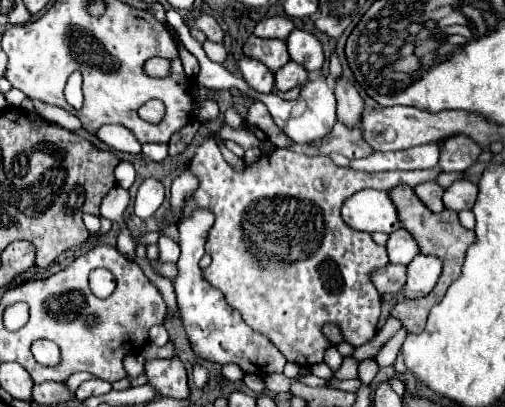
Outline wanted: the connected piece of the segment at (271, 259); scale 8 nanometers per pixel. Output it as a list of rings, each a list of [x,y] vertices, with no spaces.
[[[206,138],[202,144],[198,144],[196,154],[194,154],[194,158],[190,160],[190,168],[192,168],[192,172],[200,178],[200,186],[198,186],[194,198],[192,198],[192,204],[194,204],[194,206],[186,206],[184,218],[190,216],[190,212],[192,212],[194,208],[208,208],[208,210],[212,210],[214,216],[216,216],[216,222],[214,222],[212,230],[208,232],[208,240],[206,240],[206,252],[212,256],[212,264],[210,264],[206,270],[202,270],[204,280],[208,280],[212,286],[220,288],[222,294],[226,296],[226,302],[228,302],[234,310],[238,310],[238,312],[242,314],[244,322],[246,322],[250,328],[254,328],[256,332],[264,334],[264,336],[286,356],[288,362],[296,362],[296,364],[306,366],[306,368],[312,366],[312,364],[320,364],[320,362],[324,360],[326,348],[332,346],[332,342],[322,334],[322,326],[324,326],[324,324],[336,324],[336,326],[340,328],[340,332],[342,332],[342,340],[344,340],[344,342],[348,342],[348,344],[352,344],[352,346],[362,346],[362,344],[366,344],[368,340],[372,340],[372,338],[376,336],[376,324],[378,324],[378,318],[380,318],[380,294],[378,294],[378,290],[374,288],[374,284],[372,284],[372,280],[370,280],[370,274],[372,274],[372,270],[378,270],[378,268],[388,266],[388,254],[386,254],[386,248],[378,246],[378,244],[372,240],[372,236],[370,236],[368,232],[360,232],[360,230],[354,230],[354,228],[350,228],[348,224],[344,224],[344,220],[342,220],[342,216],[340,216],[342,202],[344,202],[348,196],[352,196],[352,194],[356,194],[358,190],[364,190],[364,188],[386,190],[386,192],[392,190],[392,188],[396,188],[396,186],[400,186],[400,184],[406,184],[406,186],[410,186],[410,188],[416,188],[416,184],[434,182],[434,180],[442,174],[442,168],[440,168],[440,166],[434,166],[434,168],[430,168],[430,170],[414,170],[414,172],[372,172],[372,174],[370,174],[370,172],[358,172],[358,170],[352,170],[352,168],[340,168],[340,166],[336,166],[336,164],[332,162],[332,158],[328,158],[328,156],[314,156],[314,158],[310,158],[310,156],[302,156],[302,154],[290,152],[290,150],[286,150],[286,148],[274,150],[274,152],[270,152],[270,154],[262,154],[256,162],[244,164],[244,172],[238,172],[238,170],[234,170],[234,168],[222,158],[222,154],[220,154],[220,150],[218,150],[214,138]]]

